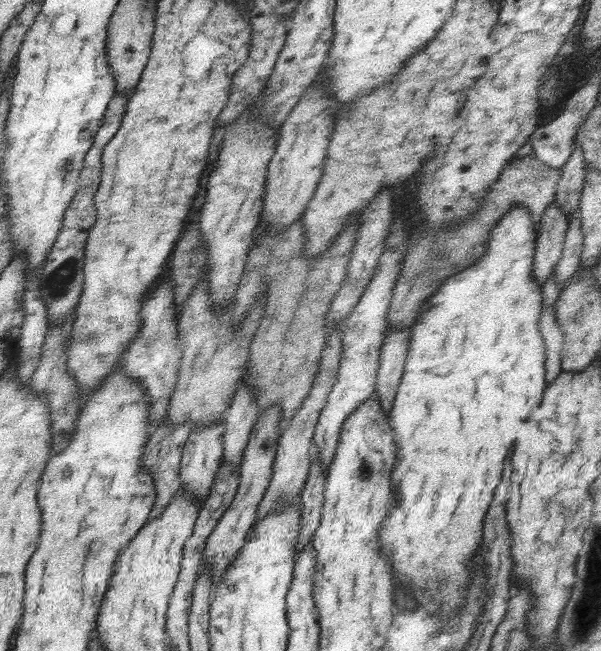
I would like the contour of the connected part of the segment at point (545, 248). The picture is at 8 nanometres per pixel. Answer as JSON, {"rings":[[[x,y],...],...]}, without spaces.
{"rings":[[[556,202],[543,214],[543,222],[537,230],[538,244],[535,250],[534,274],[541,284],[555,272],[566,248],[567,230],[570,226],[568,215]]]}

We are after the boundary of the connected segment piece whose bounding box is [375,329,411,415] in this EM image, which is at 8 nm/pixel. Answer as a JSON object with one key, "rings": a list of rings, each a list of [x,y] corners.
{"rings":[[[394,329],[387,333],[382,346],[382,360],[379,362],[375,394],[387,415],[392,408],[398,386],[401,385],[410,339],[409,329]]]}

